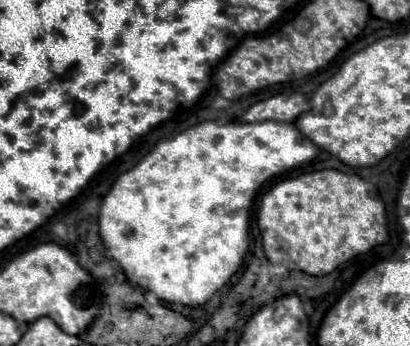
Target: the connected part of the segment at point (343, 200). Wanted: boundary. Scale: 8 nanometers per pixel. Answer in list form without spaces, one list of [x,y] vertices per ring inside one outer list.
[[[335,169],[305,173],[271,187],[261,199],[257,223],[271,263],[315,277],[329,275],[341,263],[389,239],[385,205],[377,187],[359,175],[345,175]]]

